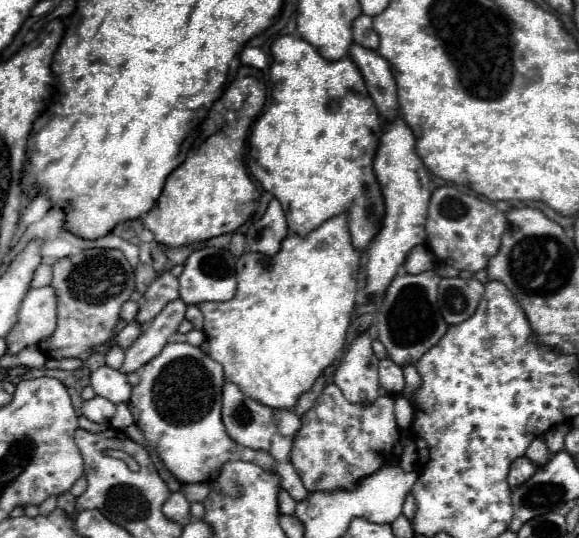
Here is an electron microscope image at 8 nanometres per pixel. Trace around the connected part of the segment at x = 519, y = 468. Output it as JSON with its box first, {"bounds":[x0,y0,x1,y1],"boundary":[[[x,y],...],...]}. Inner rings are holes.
{"bounds":[507,456,539,488],"boundary":[[[525,456],[517,458],[517,460],[511,464],[511,470],[509,470],[509,476],[507,476],[509,486],[515,488],[515,486],[527,482],[527,478],[531,478],[531,474],[535,474],[537,468],[539,468],[539,466],[537,466],[535,462],[531,462],[529,458],[525,458]]]}

